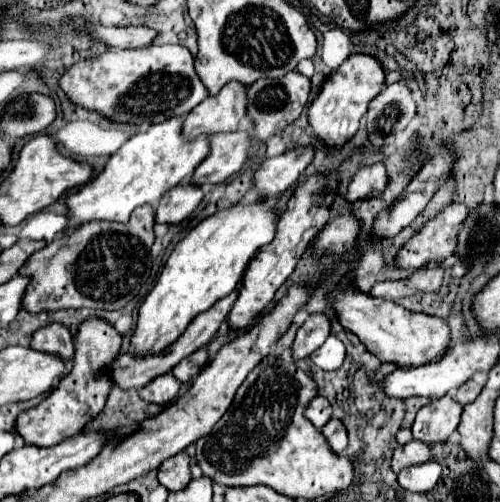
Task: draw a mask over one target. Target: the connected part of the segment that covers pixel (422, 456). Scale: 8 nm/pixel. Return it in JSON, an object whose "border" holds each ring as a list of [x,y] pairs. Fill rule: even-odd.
{"border":[[[411,441],[407,445],[401,445],[393,451],[393,461],[391,461],[391,467],[395,473],[399,473],[401,469],[405,467],[411,467],[411,465],[417,465],[417,463],[425,463],[429,461],[429,447],[421,441]]]}

